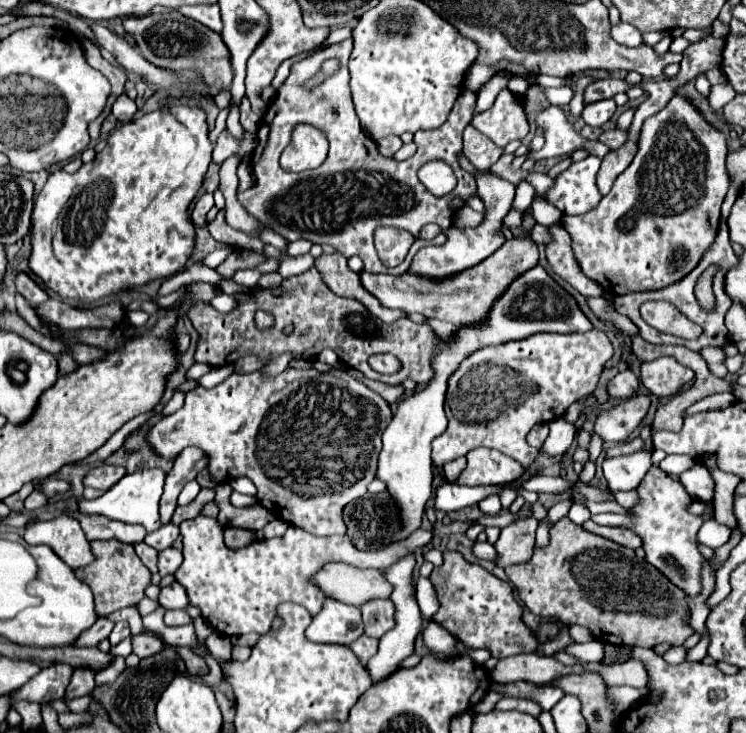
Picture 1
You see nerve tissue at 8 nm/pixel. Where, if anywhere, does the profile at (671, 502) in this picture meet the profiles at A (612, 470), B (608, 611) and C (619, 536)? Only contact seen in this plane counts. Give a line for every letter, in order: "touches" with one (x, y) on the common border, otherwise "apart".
A: touches (643, 477)
B: touches (668, 580)
C: touches (619, 527)

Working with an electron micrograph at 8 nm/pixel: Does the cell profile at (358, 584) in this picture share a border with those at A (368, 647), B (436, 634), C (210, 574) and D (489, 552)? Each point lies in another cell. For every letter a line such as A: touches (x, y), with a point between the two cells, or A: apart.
A: apart
B: apart
C: touches (342, 563)
D: apart

